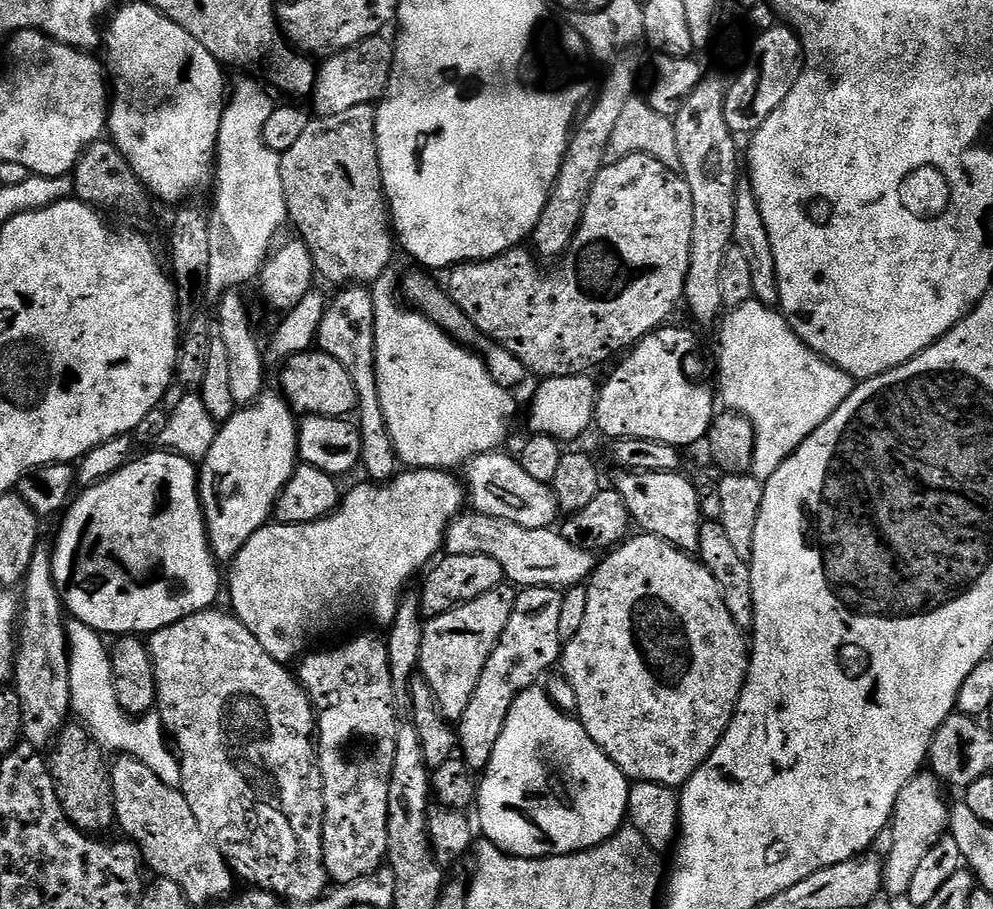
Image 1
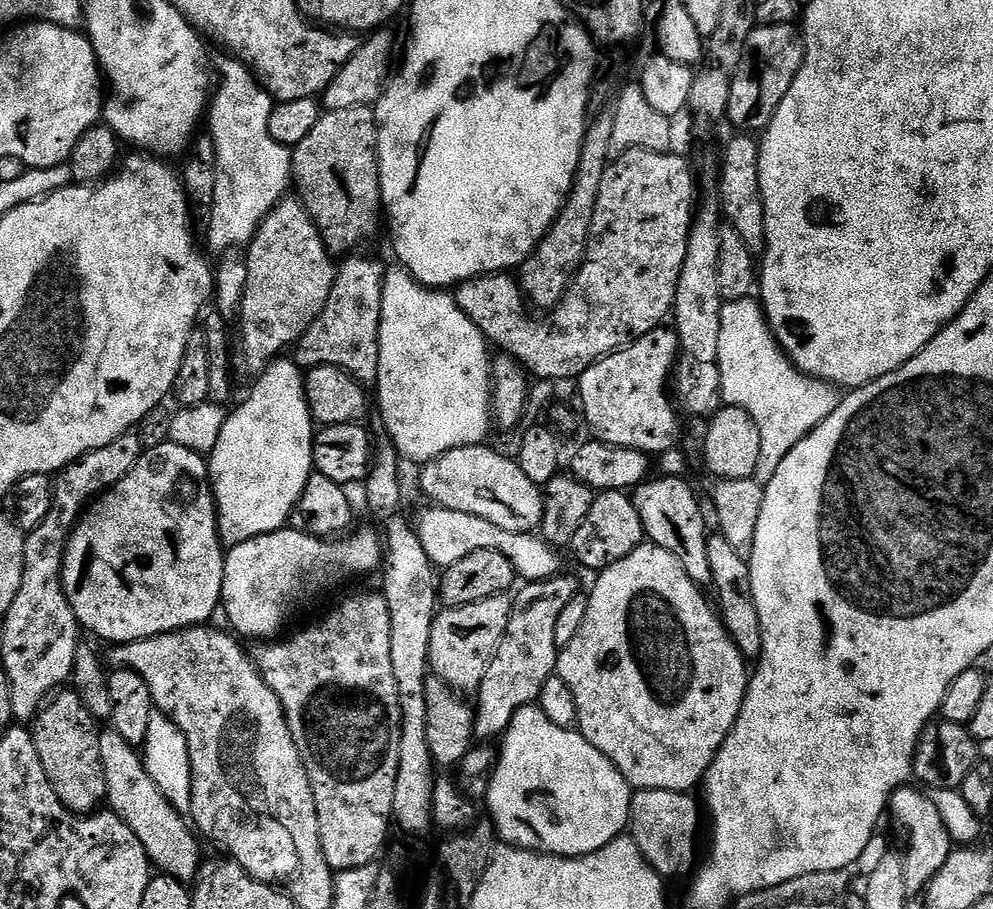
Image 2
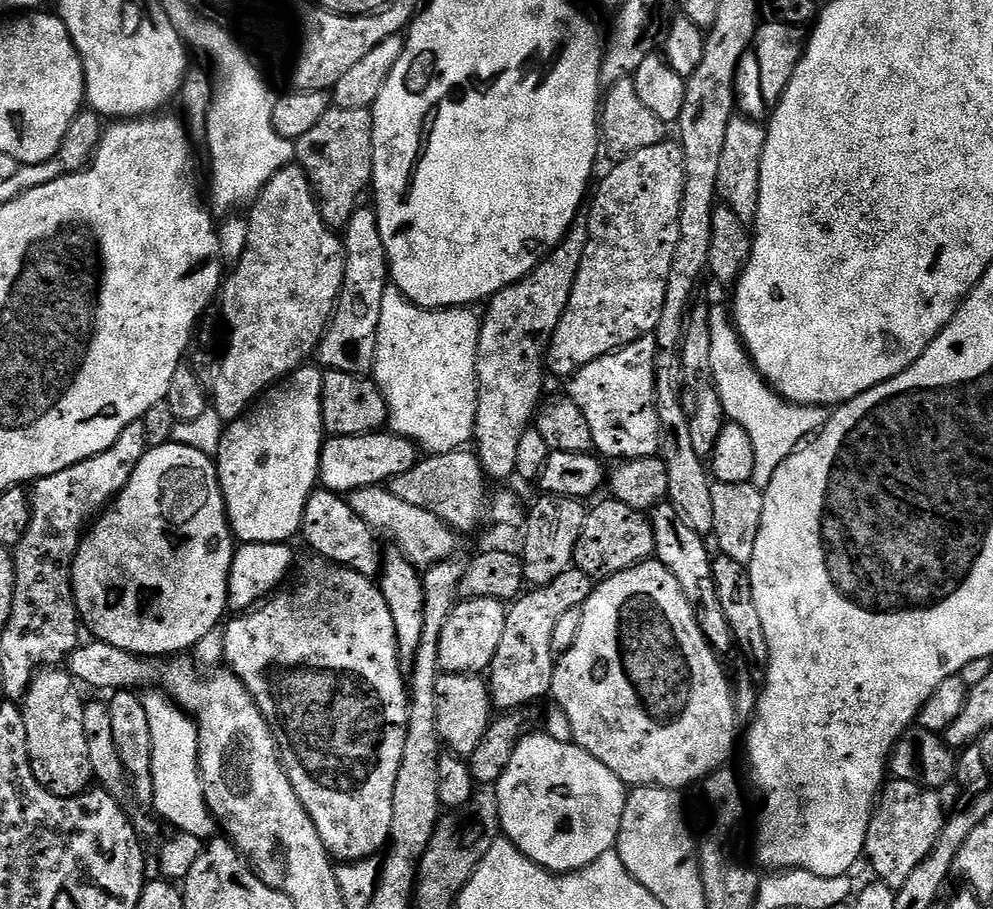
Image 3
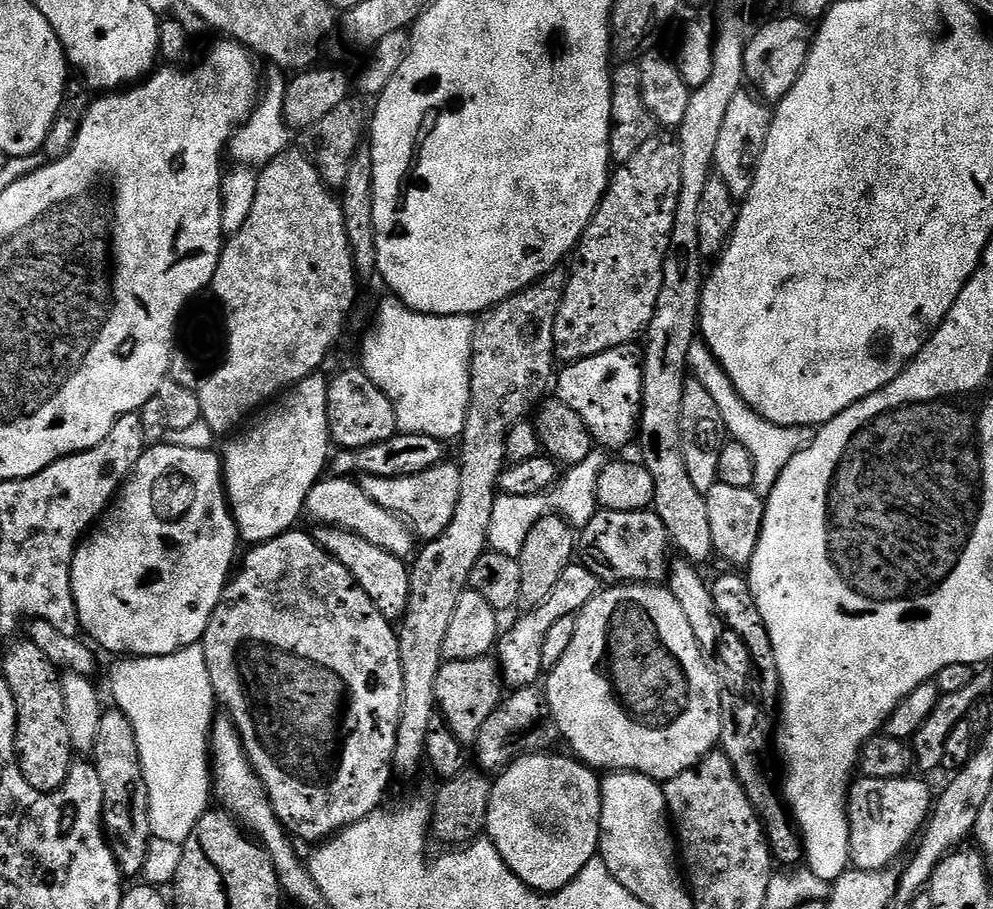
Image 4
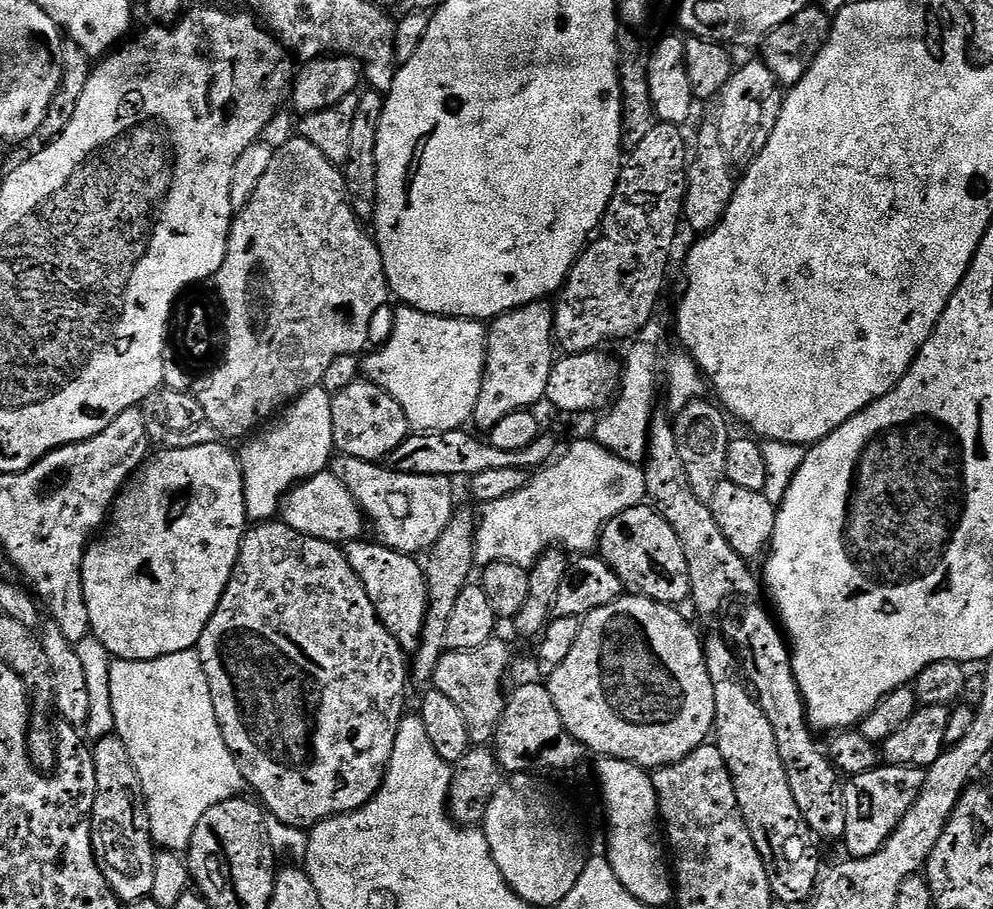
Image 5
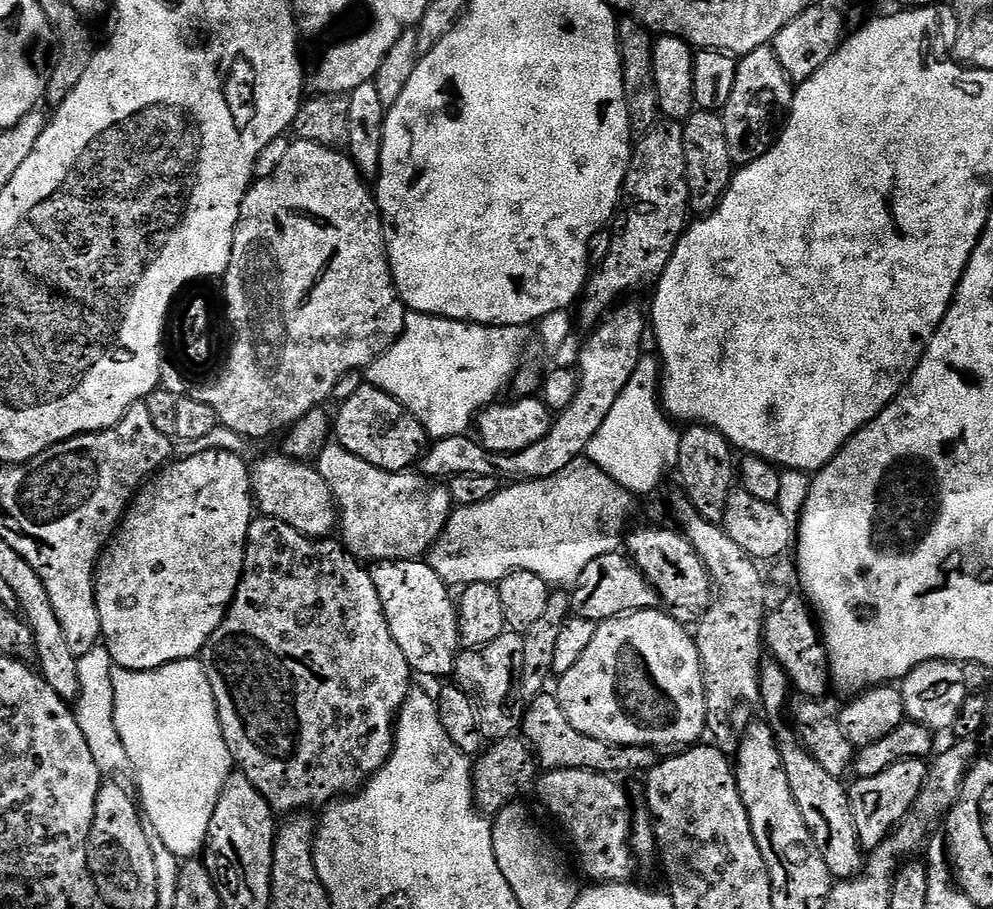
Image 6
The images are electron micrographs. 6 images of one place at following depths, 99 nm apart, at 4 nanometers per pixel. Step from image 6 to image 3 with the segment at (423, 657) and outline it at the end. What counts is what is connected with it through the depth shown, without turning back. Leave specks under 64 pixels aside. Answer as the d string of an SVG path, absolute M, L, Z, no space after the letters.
M316 490L308 501L302 532L310 536L311 551L345 568L355 568L365 576L375 577L382 568L382 552L376 549L377 535L365 520L358 518L347 499L335 492Z

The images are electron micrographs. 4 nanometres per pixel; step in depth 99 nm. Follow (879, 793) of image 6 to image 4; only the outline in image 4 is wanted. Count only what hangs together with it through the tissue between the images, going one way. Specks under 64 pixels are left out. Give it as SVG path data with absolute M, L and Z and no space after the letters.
M909 774L898 778L860 778L851 785L848 795L848 820L852 823L851 863L859 871L891 869L892 863L904 851L907 853L923 833L934 807L934 791L926 781L914 777Z

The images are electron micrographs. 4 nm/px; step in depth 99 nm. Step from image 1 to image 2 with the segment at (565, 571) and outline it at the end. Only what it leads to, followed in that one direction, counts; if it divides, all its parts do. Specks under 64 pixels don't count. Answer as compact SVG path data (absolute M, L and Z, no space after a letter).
M428 506L414 527L430 562L440 570L454 566L454 562L462 562L462 558L466 558L466 554L474 554L474 550L498 550L498 554L506 554L506 558L510 558L521 581L548 580L561 571L560 556L556 553L559 551L549 541L532 532L502 530L502 526L494 526L494 522L486 522L486 518L478 518L474 514Z

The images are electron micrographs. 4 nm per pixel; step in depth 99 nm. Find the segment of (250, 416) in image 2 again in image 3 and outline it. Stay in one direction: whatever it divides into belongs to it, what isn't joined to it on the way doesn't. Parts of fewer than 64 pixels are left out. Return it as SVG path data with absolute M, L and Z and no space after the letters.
M301 366L287 377L283 382L277 383L264 393L261 408L253 407L244 413L239 420L231 421L225 427L224 437L220 443L220 448L214 453L214 463L216 465L216 476L220 479L220 492L224 496L224 508L228 512L228 527L232 530L232 535L240 544L283 544L286 537L298 532L298 526L303 525L305 513L308 511L308 501L314 489L317 487L320 478L320 456L321 446L326 438L324 430L324 420L322 414L322 386L324 385L324 372L319 367Z

